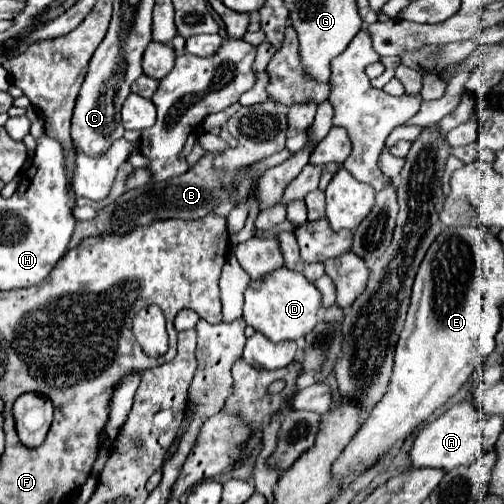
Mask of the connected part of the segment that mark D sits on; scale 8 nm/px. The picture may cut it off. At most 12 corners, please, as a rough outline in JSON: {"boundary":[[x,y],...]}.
{"boundary":[[286,267],[244,291],[244,321],[270,341],[306,337],[322,293]]}

